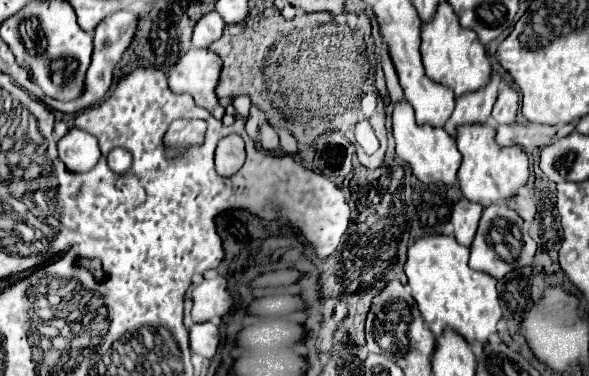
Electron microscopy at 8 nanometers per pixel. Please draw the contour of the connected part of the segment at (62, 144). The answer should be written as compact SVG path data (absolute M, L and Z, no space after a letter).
M73 128L67 136L59 140L59 156L69 172L87 172L101 157L95 136Z

